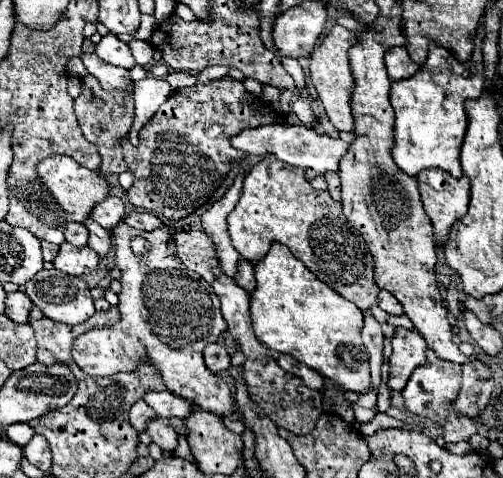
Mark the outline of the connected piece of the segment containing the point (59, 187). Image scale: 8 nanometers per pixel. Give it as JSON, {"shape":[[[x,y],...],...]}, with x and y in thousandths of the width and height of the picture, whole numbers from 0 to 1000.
{"shape":[[[105,324],[105,328],[93,328],[89,337],[78,337],[74,341],[74,366],[85,379],[85,387],[93,391],[93,400],[109,412],[113,429],[129,441],[133,462],[161,467],[181,446],[181,437],[213,412],[213,400],[217,400],[209,370],[193,366],[181,354],[161,349],[153,337],[145,337],[129,324]]]}

